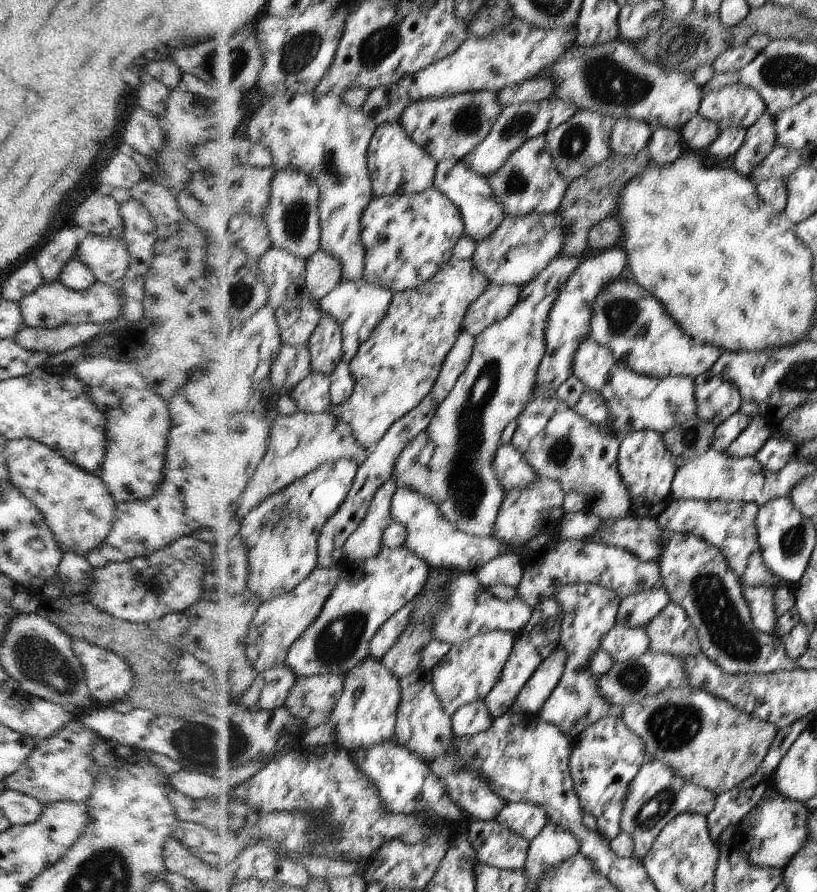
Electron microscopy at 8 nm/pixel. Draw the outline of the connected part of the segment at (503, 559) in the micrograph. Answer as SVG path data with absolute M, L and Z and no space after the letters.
M510 553L497 556L489 563L477 568L475 575L486 587L504 584L516 589L523 577L522 570L522 556Z

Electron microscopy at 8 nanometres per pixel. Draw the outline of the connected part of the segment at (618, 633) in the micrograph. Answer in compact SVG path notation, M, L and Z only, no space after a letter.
M616 622L613 630L603 639L601 649L613 657L614 663L626 662L649 650L648 634L645 627L630 628Z

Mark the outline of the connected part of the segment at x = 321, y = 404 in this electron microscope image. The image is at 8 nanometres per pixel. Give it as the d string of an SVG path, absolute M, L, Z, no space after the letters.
M313 370L312 374L294 390L292 395L298 401L300 411L323 413L332 408L331 386L330 376Z

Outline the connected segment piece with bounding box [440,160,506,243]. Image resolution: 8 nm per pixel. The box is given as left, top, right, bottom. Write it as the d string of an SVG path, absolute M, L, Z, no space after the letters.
M465 160L458 161L448 171L440 188L442 188L442 192L446 193L446 196L450 197L450 200L454 201L454 204L462 209L462 214L466 218L466 236L470 236L476 243L488 238L502 226L506 214L504 214L500 200L494 196L489 180L485 176L476 174L474 170L470 170L470 166L466 164Z

